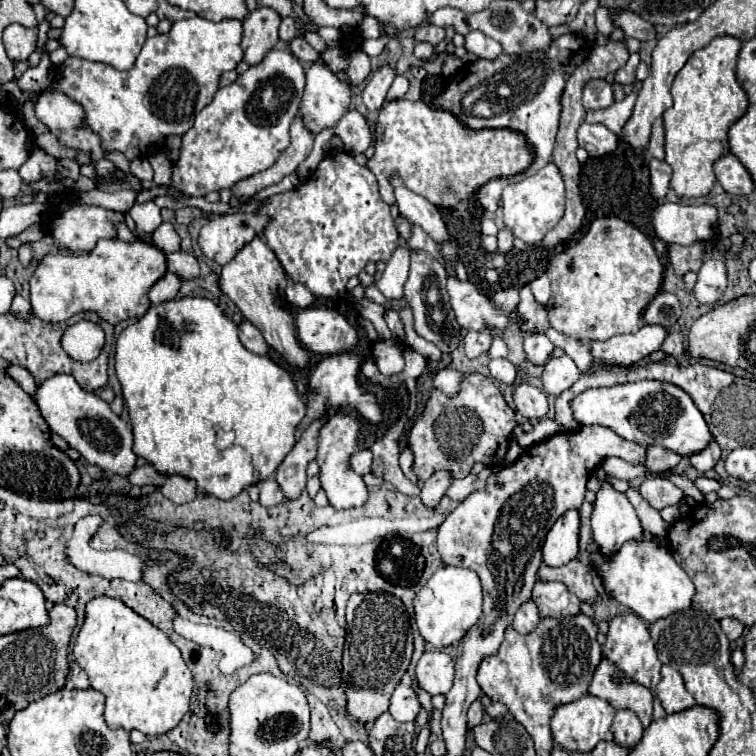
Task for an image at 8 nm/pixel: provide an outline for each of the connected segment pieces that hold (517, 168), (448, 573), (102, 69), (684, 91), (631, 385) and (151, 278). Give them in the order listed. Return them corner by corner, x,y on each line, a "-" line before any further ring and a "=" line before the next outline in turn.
394,100
384,104
378,114
374,155
367,166
380,182
380,194
390,206
396,204
390,178
398,176
414,194
428,198
438,208
452,210
458,218
468,218
468,202
480,186
494,178
520,174
532,160
532,148
516,130
472,130
454,114
430,108
422,100
=
444,566
440,568
416,594
414,598
414,614
416,624
422,638
434,648
444,648
458,642
472,624
480,618
482,612
482,586
476,572
470,568
=
200,16
178,20
168,34
146,38
132,70
120,72
100,62
70,56
58,68
50,90
64,92
82,104
88,126
102,136
104,150
120,150
128,160
134,160
166,136
182,136
192,128
196,112
212,100
222,72
234,70
242,60
240,38
240,20
212,22
=
716,36
712,42
696,52
690,54
688,62
684,68
676,74
672,82
672,108
668,108
662,118
664,118
664,134
666,134
666,162
672,166
672,182
670,186
676,190
678,196
682,198
700,198
706,196
716,182
716,176
712,172
712,164
728,154
728,130
730,126
744,116
748,108
748,96
736,82
736,58
740,52
742,42
734,36
=
640,380
640,382
626,382
626,384
608,386
608,388
590,388
572,400
572,412
574,412
574,418
578,420
578,424
582,424
582,426
596,426
596,424
606,426
606,428
614,430
618,436
622,436
624,440
636,442
644,448
650,448
652,444
664,446
664,448
676,452
678,456
698,454
698,452
706,450
708,444
712,442
708,424
706,424
702,412
696,408
694,400
680,386
674,386
668,382
=
118,238
100,240
90,254
48,254
30,278
32,312
44,322
66,322
78,312
96,312
116,326
122,320
142,316
150,308
148,292
166,274
164,254
142,240
126,244

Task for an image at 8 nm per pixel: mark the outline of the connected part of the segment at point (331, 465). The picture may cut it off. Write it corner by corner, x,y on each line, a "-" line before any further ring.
334,414
328,418
328,422
320,428
318,436
318,464
320,464
320,482
322,488
328,494
330,504
336,510
348,510
364,506
368,500
368,488
352,468
350,468
350,454
358,450
358,420
352,414

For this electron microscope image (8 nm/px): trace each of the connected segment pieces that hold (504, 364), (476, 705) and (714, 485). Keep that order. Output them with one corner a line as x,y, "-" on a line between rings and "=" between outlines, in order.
492,358
488,362
488,370
490,370
492,378
496,378
504,384
512,384
516,378
516,368
508,358
=
474,700
472,706
468,708
468,728
480,724
482,722
482,716
484,716
484,708
482,708
480,700
=
700,476
700,478
696,480
696,486
698,486
704,494
708,494
708,492
718,492
718,490
720,490
720,482
716,482
716,480
712,480
712,478
706,478
706,476

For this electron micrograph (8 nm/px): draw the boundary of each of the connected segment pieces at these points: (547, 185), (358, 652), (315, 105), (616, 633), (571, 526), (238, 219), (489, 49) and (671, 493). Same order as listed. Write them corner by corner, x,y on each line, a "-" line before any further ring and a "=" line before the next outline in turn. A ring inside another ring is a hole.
546,164
542,170
524,178
522,182
508,184
502,192
502,198
504,224
510,228
510,232
530,246
538,244
564,214
564,182
560,170
554,164
=
388,592
352,594
346,606
346,644
344,644
344,682
348,712
360,722
374,722
390,706
390,696
412,658
410,614
400,598
=
314,62
306,70
306,90
300,104
304,126
312,134
332,128
348,112
348,106
350,86
342,84
324,62
=
626,614
626,616
616,616
610,622
610,630
606,636
606,644
602,646
602,654
608,656
620,670
622,670
622,680
636,680
646,688
654,688
660,682
660,660
656,656
656,648
652,644
650,632
646,630
644,622
636,614
=
580,510
564,512
552,526
544,542
544,562
548,566
564,566
578,556
580,540
=
246,212
216,216
200,228
198,246
206,258
224,266
244,244
260,236
266,222
264,216
=
474,30
474,32
470,32
468,36
466,36
466,50
470,52
470,54
474,54
474,56
480,56
480,58
496,58
498,54
502,54
502,46
500,46
500,42
496,42
496,40
492,40
492,38
488,38
484,32
480,32
480,30
=
660,476
646,478
640,486
640,494
656,510
662,510
668,504
678,504
684,496
684,492
680,488
676,488
670,480
660,478

